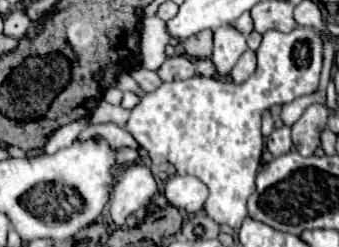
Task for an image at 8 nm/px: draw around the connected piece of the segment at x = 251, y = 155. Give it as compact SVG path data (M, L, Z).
M295 27L289 33L281 33L281 31L267 31L263 35L265 39L261 41L259 49L257 49L257 71L241 85L235 85L231 79L221 79L221 77L203 77L203 75L195 75L191 79L185 81L171 81L171 83L161 83L161 87L149 95L145 95L145 99L131 111L129 123L127 123L127 131L135 137L135 141L149 153L153 165L159 165L163 161L169 161L177 167L179 175L193 175L197 179L201 179L207 187L209 187L209 199L205 201L205 211L211 219L215 219L219 225L229 225L231 229L239 229L239 225L243 223L243 219L247 217L247 199L251 197L251 193L255 191L255 177L257 177L257 169L261 165L261 153L265 149L265 141L261 135L261 117L265 111L269 111L273 105L277 103L291 103L297 97L303 95L311 95L317 91L319 87L319 75L323 69L323 37L319 35L319 31L315 31L313 27Z

